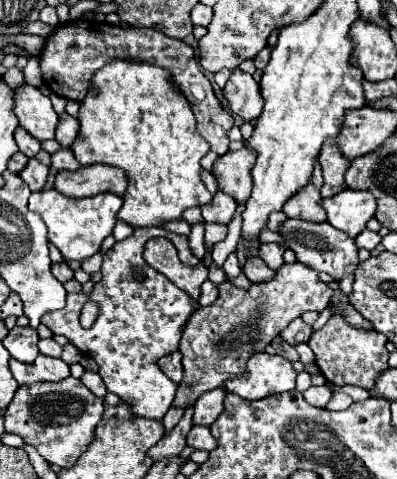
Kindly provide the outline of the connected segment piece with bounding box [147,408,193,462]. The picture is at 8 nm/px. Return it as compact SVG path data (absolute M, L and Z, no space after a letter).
M187 408L181 422L173 428L171 434L163 436L155 448L151 448L147 452L147 456L153 460L153 462L159 462L159 460L167 460L167 458L175 458L181 454L181 450L185 448L185 436L187 432L191 430L191 416L193 416L193 408Z

